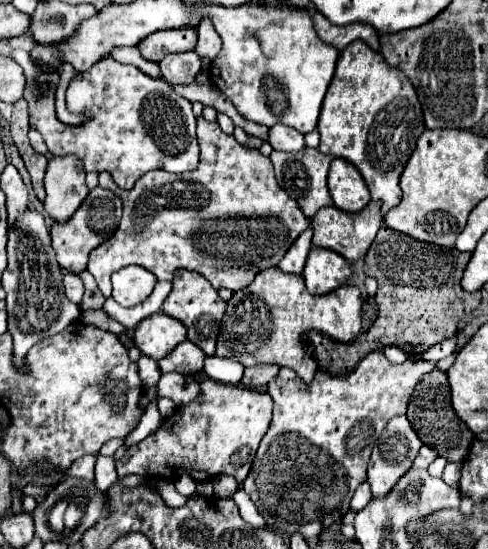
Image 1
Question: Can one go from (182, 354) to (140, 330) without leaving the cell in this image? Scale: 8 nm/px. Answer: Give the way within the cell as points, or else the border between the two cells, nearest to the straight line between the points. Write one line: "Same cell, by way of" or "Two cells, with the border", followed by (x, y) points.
Two cells, with the border (158, 362), (161, 359), (163, 359), (165, 355), (168, 355), (171, 351), (173, 351), (173, 349), (179, 343), (185, 342), (187, 340)

